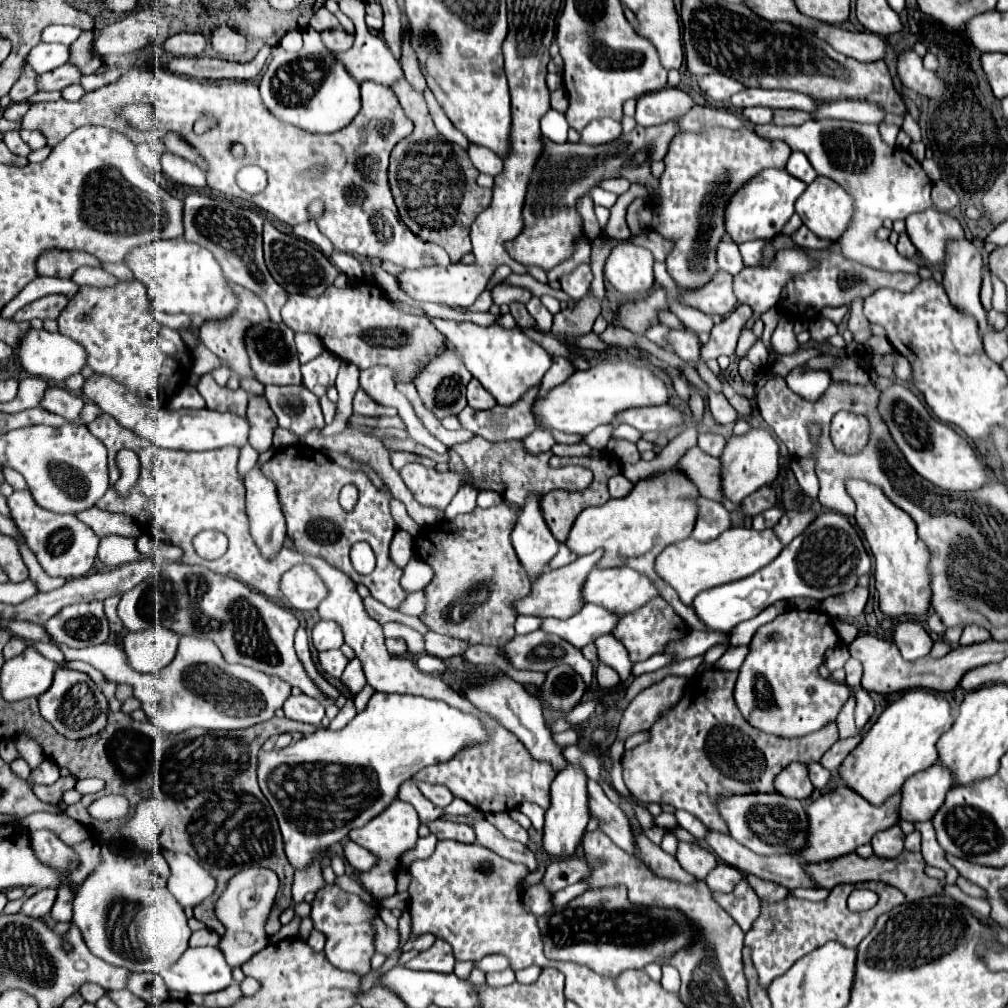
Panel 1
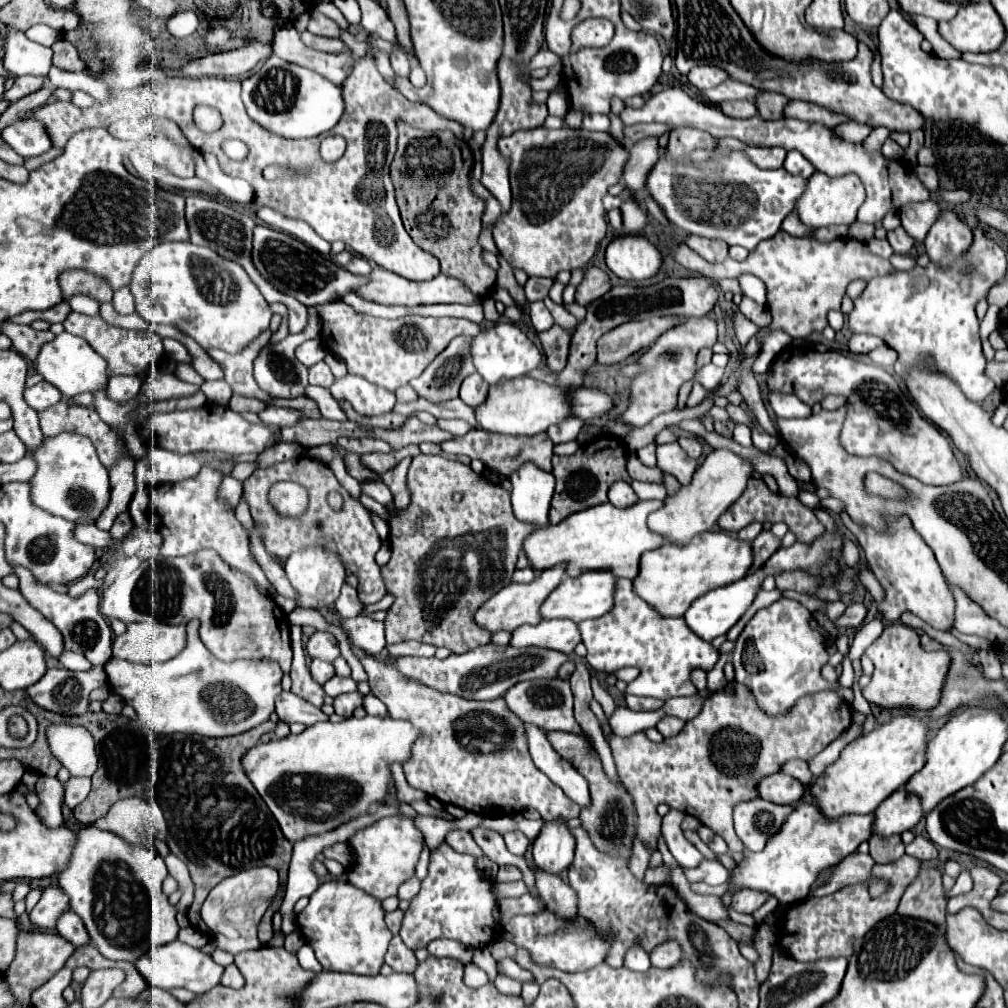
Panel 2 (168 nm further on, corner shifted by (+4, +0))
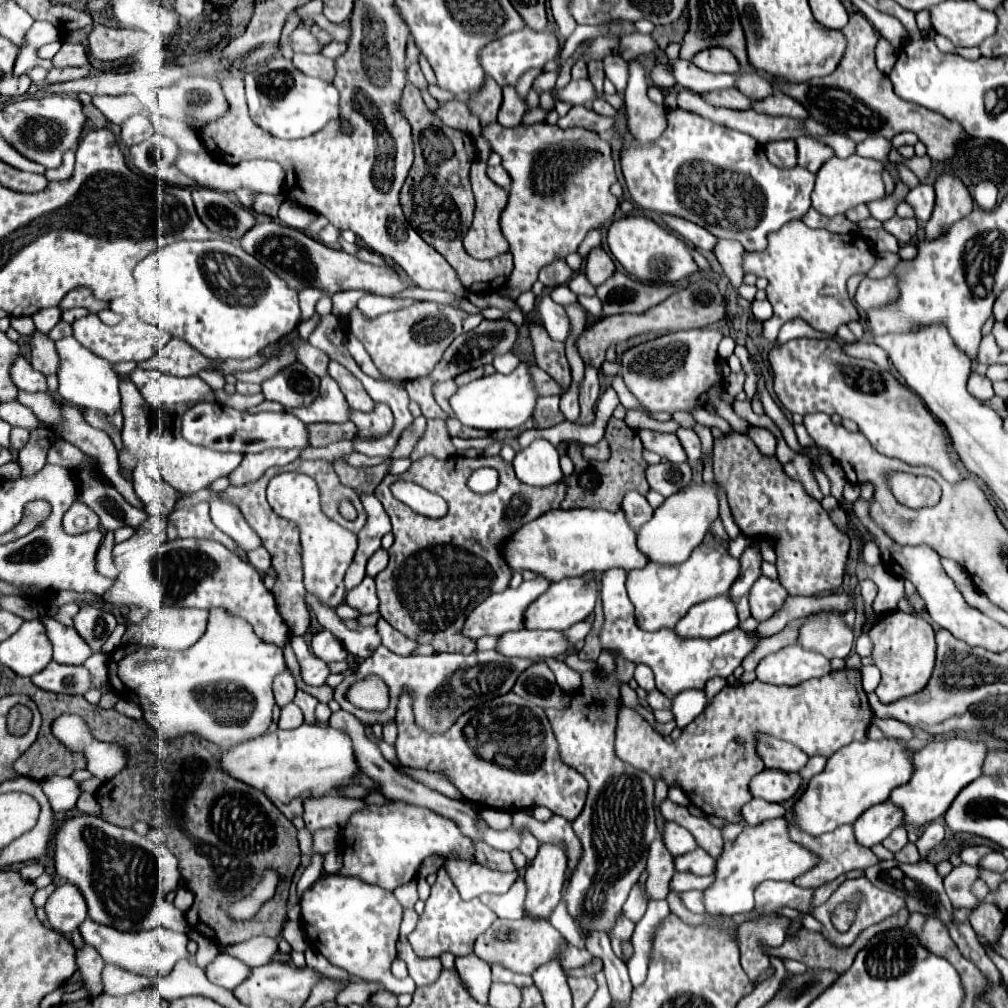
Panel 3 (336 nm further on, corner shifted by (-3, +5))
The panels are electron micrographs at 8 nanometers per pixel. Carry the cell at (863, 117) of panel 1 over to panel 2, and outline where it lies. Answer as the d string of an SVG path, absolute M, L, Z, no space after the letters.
M789 101L783 109L783 117L793 117L793 119L801 119L807 123L821 123L825 127L835 127L839 123L847 123L845 117L835 115L815 103L807 103L807 101Z

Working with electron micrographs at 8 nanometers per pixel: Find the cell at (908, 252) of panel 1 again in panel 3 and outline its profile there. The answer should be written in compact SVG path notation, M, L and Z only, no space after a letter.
M890 218L884 222L884 230L888 230L900 244L908 244L916 236L916 218Z

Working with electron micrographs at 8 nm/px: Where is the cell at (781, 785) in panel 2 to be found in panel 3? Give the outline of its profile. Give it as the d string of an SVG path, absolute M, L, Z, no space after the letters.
M762 770L750 782L750 792L754 798L764 798L766 802L786 802L792 800L802 786L802 776L796 772L782 770Z

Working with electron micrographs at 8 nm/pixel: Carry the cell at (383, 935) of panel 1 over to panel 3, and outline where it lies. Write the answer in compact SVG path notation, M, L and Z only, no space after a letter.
M406 938L398 940L398 958L402 958L408 964L408 974L416 982L416 986L432 984L438 978L440 970L442 970L442 964L440 964L438 958L420 958L420 956L416 956Z

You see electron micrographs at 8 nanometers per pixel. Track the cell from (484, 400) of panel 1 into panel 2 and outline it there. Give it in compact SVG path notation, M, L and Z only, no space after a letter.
M473 373L473 375L469 375L469 377L463 381L459 397L461 397L467 405L475 407L475 405L479 405L479 403L485 401L485 397L487 397L487 389L489 389L489 385L481 379L481 375Z

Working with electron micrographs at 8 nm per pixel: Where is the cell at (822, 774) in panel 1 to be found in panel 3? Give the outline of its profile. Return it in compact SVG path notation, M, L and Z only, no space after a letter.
M768 736L758 738L758 754L766 768L780 768L784 772L800 772L808 762L808 756L790 742L780 742Z

